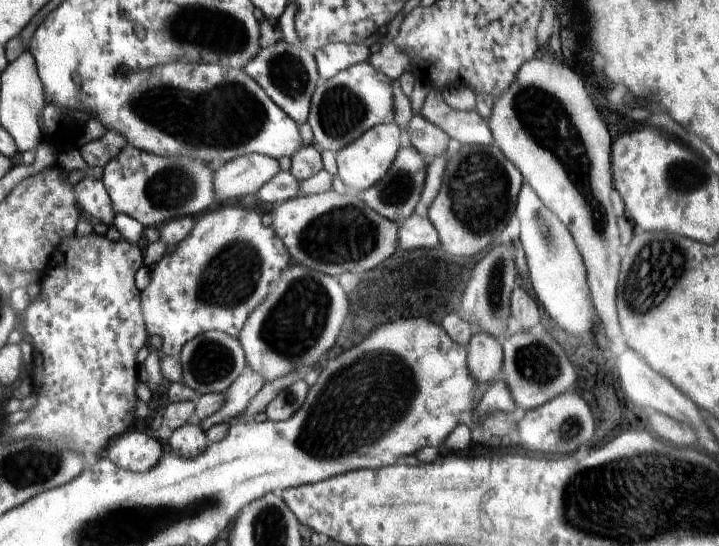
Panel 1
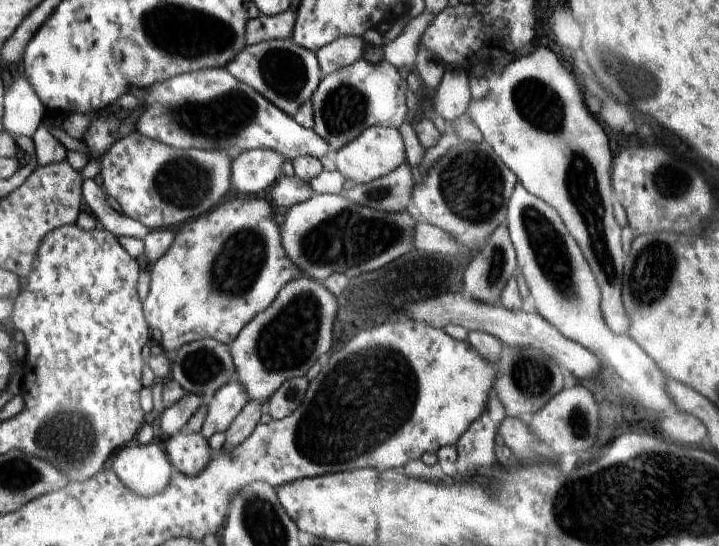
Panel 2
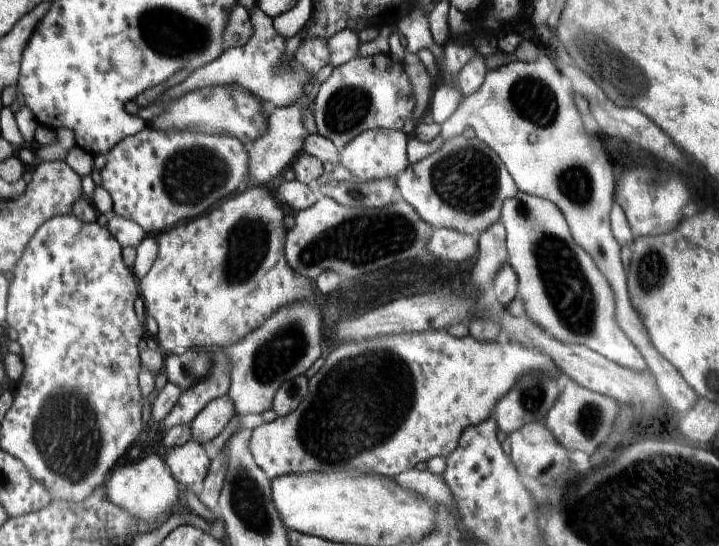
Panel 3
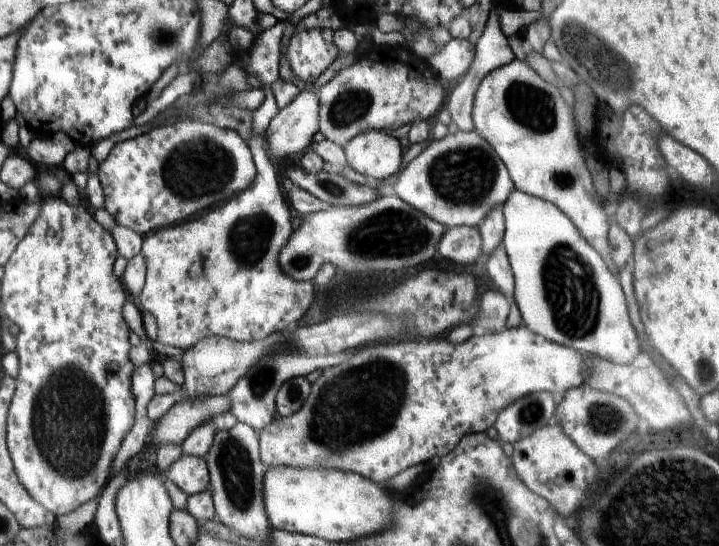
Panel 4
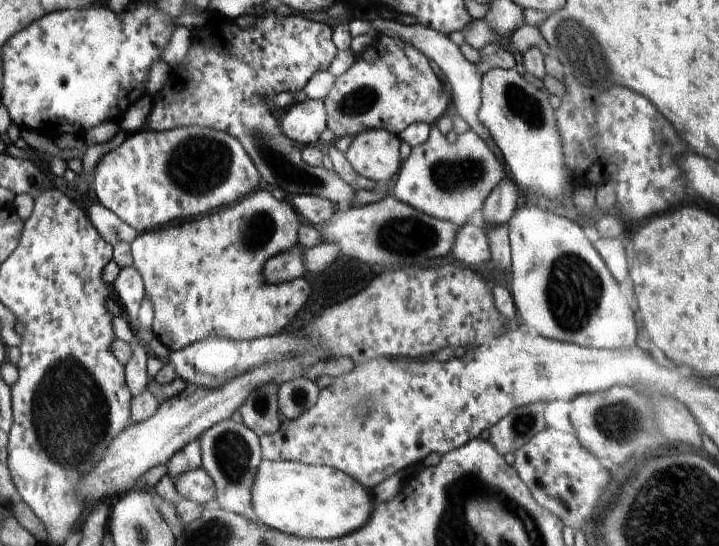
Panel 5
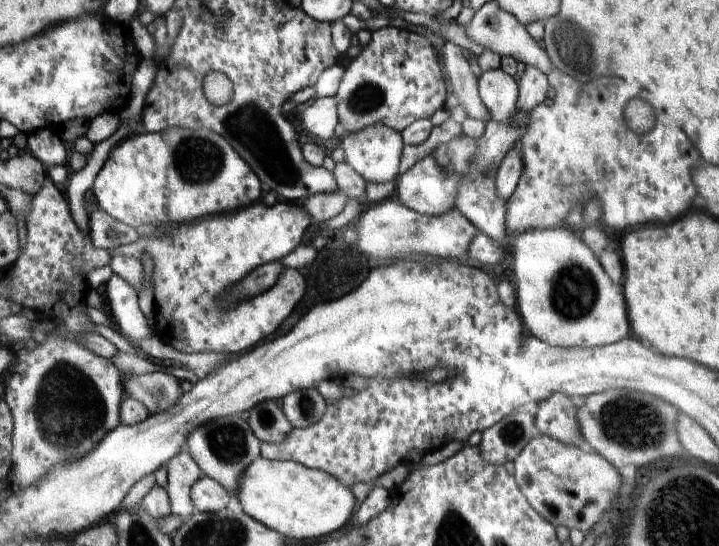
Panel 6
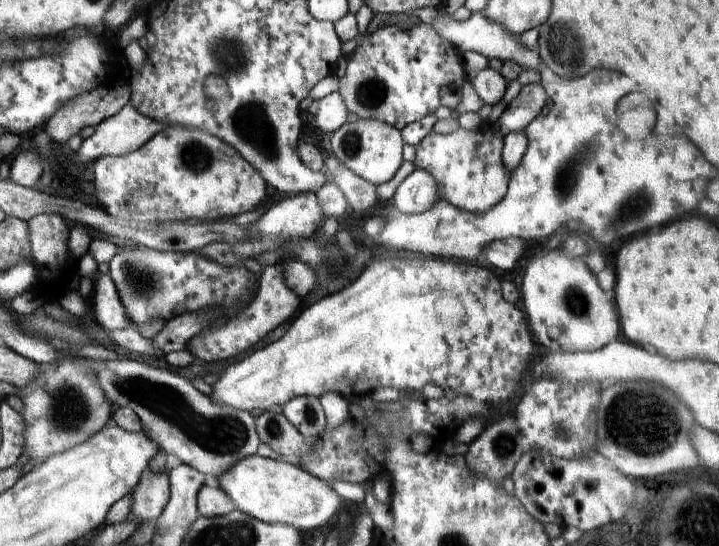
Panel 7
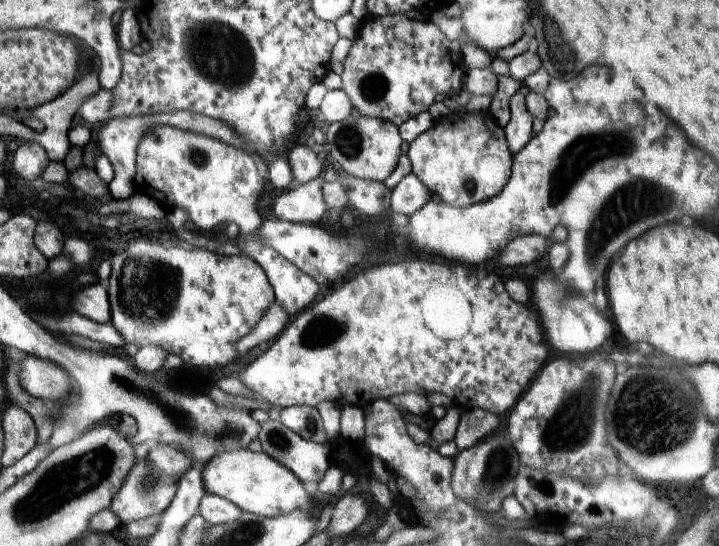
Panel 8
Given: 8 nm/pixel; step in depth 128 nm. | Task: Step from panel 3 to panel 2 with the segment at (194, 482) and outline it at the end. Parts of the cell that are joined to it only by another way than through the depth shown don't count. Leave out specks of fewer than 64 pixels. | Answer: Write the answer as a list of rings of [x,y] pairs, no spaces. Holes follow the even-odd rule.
[[[182,430],[166,441],[168,452],[175,471],[188,476],[198,476],[211,462],[208,440],[202,432],[190,434]]]

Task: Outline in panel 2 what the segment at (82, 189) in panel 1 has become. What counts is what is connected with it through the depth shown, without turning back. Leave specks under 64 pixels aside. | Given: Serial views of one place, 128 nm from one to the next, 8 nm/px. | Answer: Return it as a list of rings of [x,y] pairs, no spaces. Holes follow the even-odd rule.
[[[94,179],[84,180],[84,200],[87,209],[97,218],[100,226],[116,233],[116,236],[131,236],[145,241],[151,228],[126,213],[120,213],[110,206],[109,193]]]

